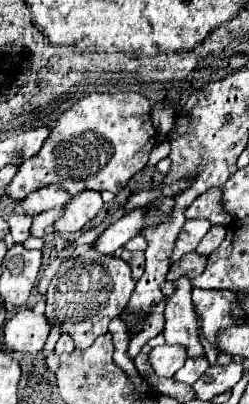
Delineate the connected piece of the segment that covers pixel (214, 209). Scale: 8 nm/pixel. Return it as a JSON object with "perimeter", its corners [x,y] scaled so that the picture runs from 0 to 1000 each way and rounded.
{"perimeter":[[[843,468],[827,478],[811,478],[755,517],[747,517],[747,542],[835,542],[851,557],[892,557],[908,562],[932,537],[900,522],[892,502],[884,502],[884,468]]]}

